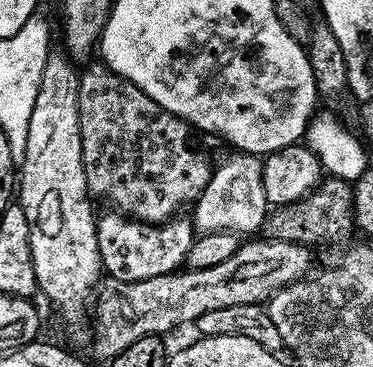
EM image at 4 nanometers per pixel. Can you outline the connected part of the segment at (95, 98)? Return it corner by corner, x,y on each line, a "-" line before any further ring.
105,62
87,63
78,77
80,122
82,123
82,161
86,175
86,190
91,197
107,200
111,209
129,214
143,224
164,224
175,219
182,207
193,205
208,186
212,163
194,148
190,141
191,125
176,114
164,110
144,90
116,74

